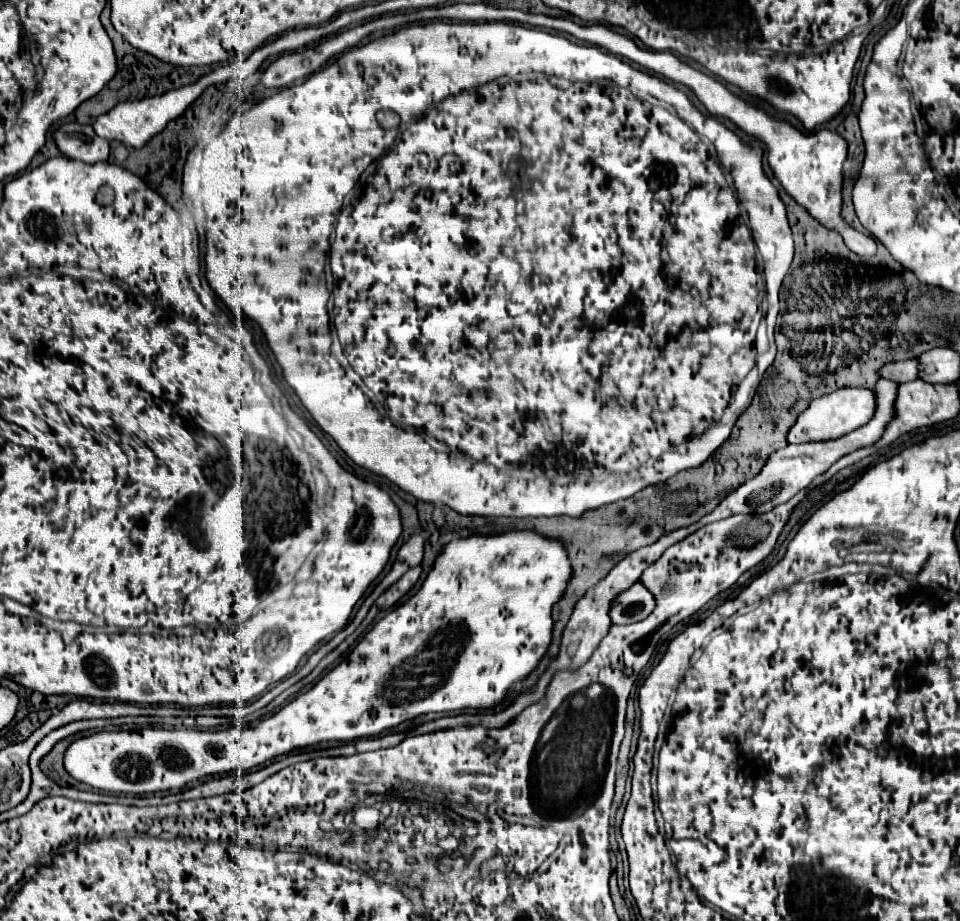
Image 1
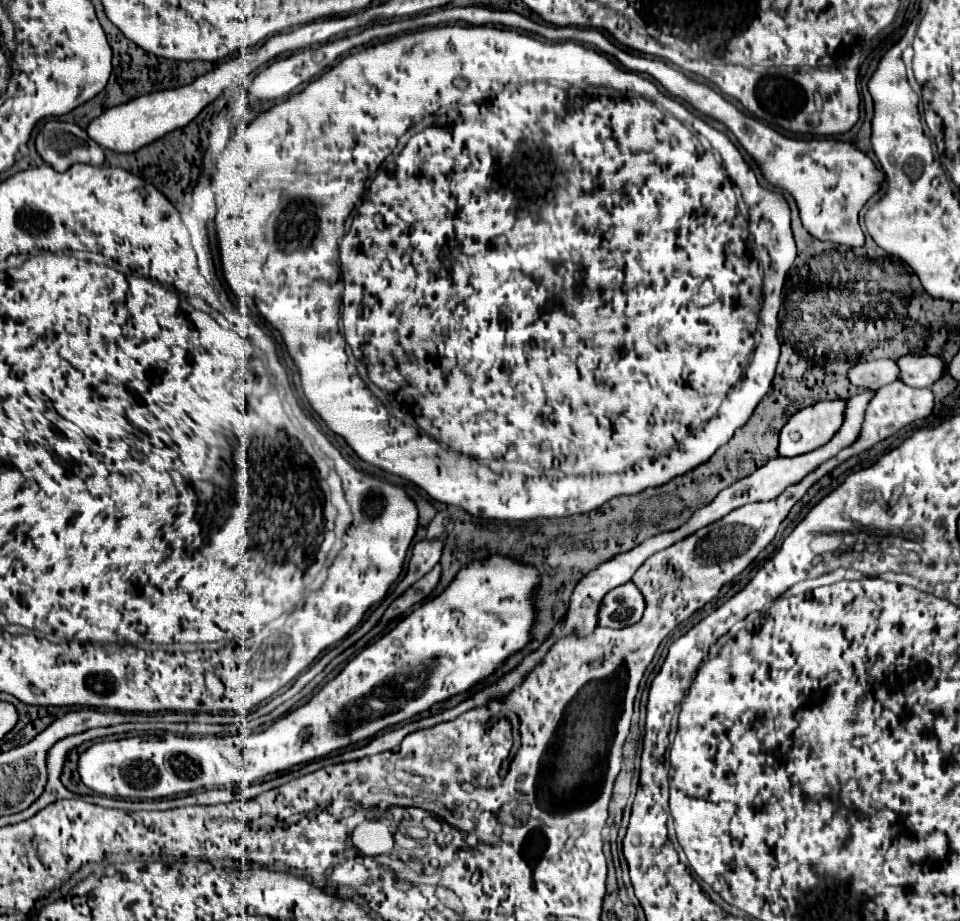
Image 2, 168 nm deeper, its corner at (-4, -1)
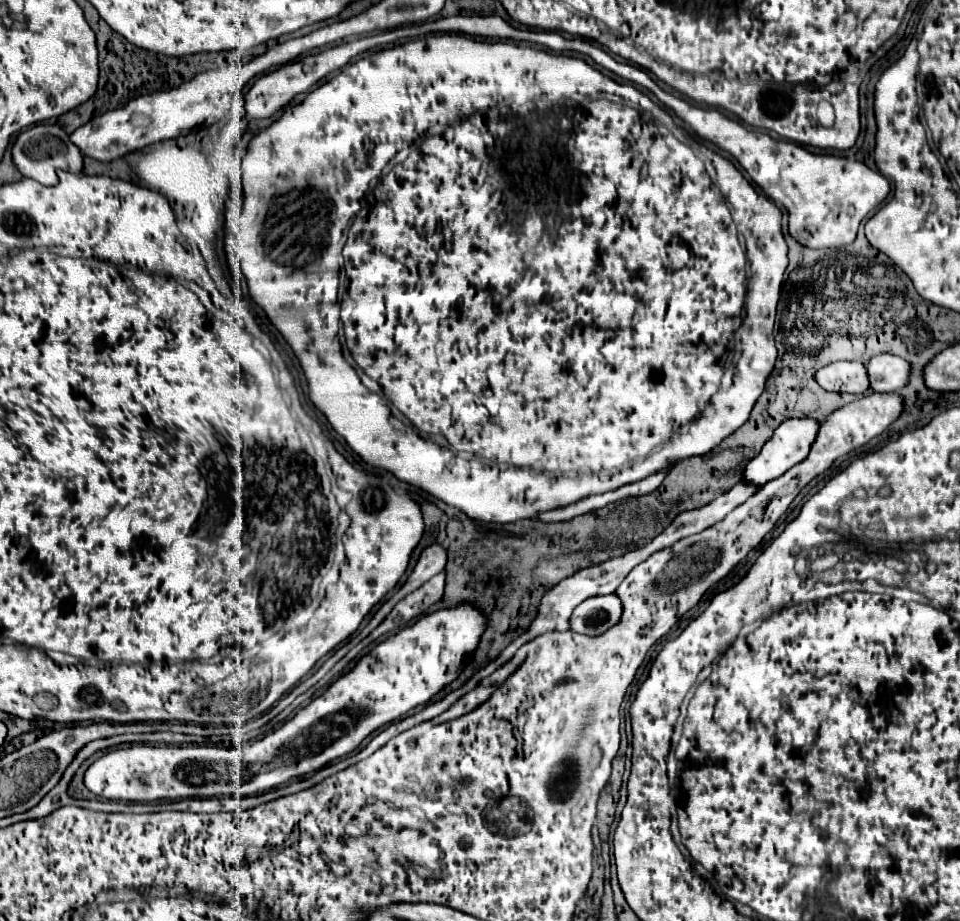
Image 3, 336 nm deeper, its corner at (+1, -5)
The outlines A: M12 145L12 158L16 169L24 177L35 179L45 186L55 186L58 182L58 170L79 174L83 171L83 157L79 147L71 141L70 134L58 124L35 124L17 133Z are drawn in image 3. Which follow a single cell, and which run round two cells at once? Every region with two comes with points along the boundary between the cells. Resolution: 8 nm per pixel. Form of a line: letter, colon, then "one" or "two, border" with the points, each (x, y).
A: one

